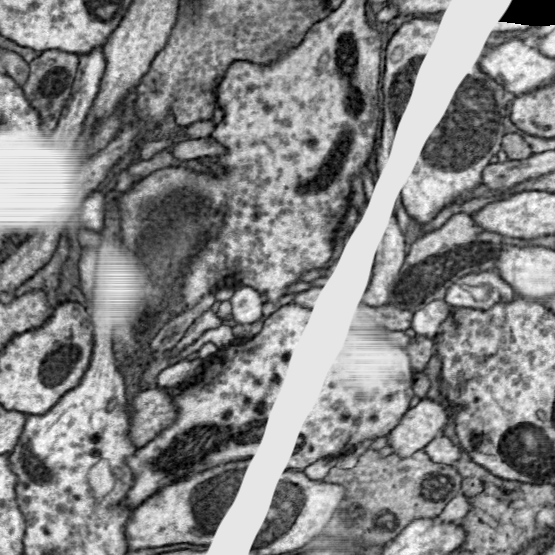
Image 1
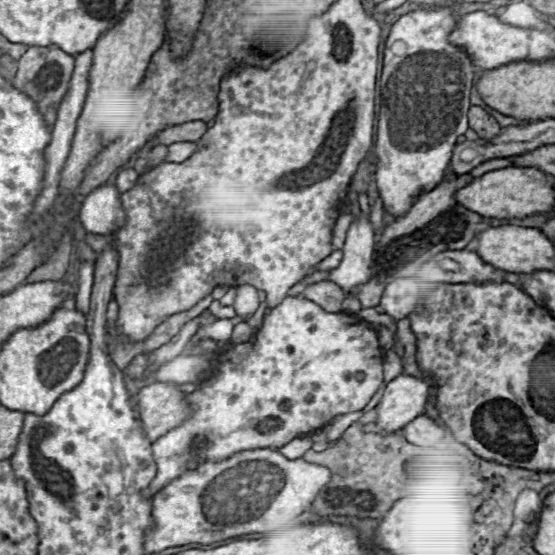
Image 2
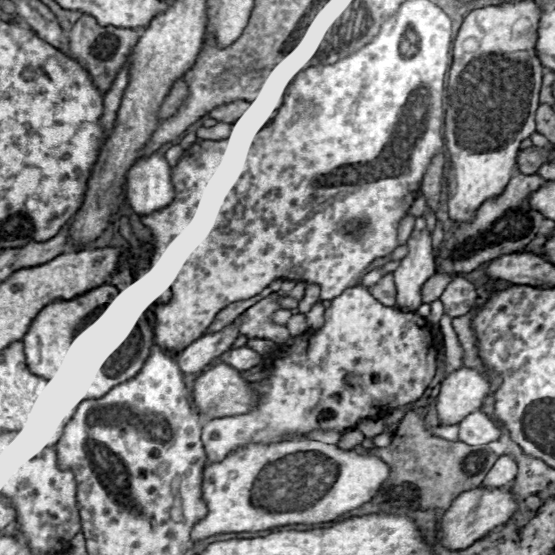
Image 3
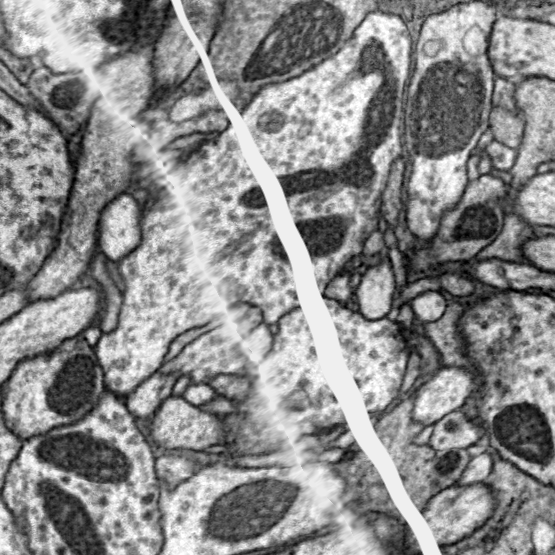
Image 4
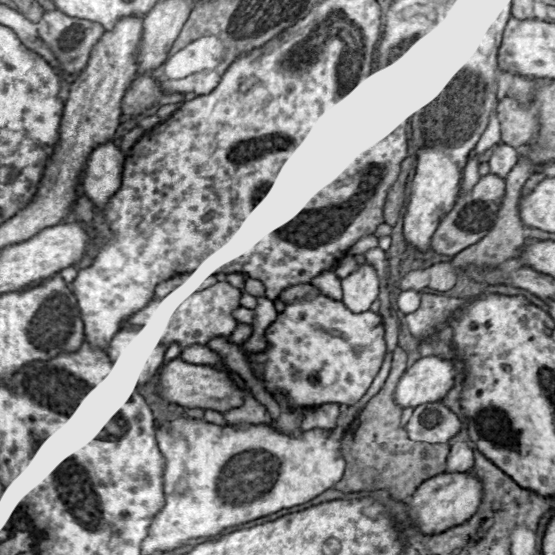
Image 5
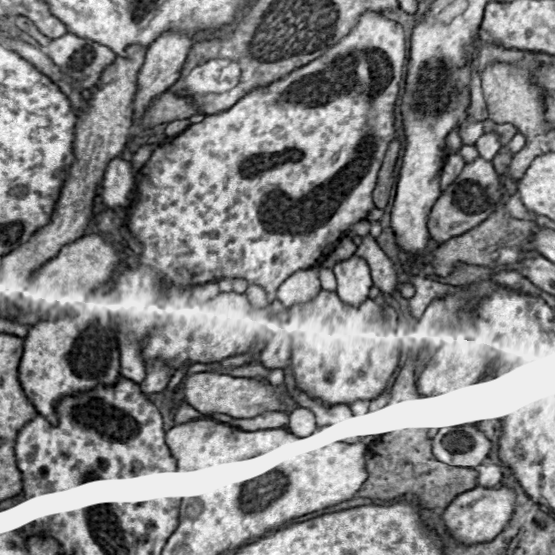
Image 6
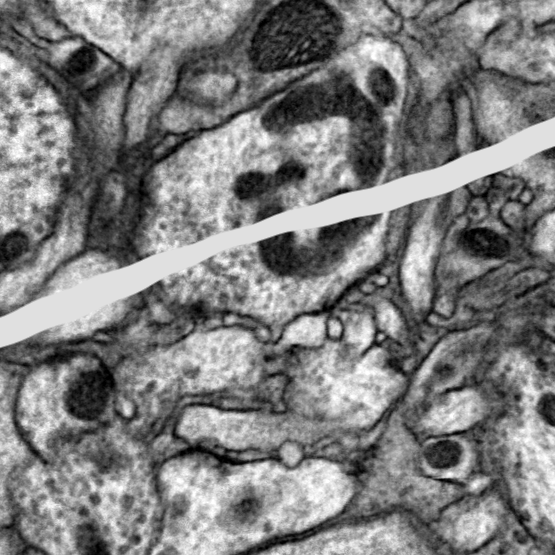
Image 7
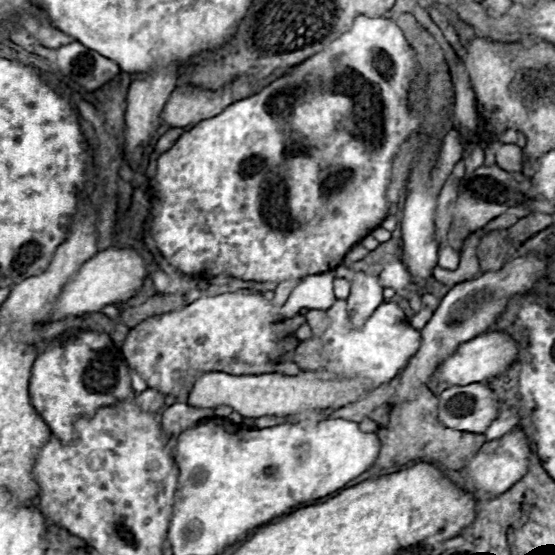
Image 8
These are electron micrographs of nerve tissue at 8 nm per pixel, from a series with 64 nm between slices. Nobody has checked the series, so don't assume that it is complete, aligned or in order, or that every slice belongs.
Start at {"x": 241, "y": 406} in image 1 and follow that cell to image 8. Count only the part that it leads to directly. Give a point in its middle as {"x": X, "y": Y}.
{"x": 378, "y": 353}

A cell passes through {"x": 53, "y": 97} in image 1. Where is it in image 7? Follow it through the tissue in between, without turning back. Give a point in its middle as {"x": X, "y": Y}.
{"x": 85, "y": 66}

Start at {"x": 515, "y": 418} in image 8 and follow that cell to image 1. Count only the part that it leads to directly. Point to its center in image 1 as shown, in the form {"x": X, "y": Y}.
{"x": 458, "y": 508}

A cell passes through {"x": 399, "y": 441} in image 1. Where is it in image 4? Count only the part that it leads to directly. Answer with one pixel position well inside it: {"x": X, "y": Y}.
{"x": 449, "y": 390}

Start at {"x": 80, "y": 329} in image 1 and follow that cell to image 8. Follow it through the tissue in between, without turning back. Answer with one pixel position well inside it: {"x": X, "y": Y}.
{"x": 72, "y": 383}

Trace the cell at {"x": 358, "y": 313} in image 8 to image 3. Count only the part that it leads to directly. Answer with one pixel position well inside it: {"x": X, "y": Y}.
{"x": 418, "y": 268}

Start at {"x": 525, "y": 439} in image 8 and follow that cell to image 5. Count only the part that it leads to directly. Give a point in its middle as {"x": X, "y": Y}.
{"x": 452, "y": 499}

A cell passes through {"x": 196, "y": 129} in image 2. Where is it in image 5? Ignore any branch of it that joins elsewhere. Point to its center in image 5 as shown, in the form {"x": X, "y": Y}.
{"x": 146, "y": 93}

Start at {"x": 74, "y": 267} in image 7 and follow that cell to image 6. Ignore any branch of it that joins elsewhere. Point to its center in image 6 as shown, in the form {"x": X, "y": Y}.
{"x": 91, "y": 261}

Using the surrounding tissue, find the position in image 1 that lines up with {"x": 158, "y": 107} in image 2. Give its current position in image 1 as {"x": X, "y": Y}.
{"x": 160, "y": 110}

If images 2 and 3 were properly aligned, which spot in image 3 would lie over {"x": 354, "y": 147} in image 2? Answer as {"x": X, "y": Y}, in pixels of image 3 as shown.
{"x": 420, "y": 145}

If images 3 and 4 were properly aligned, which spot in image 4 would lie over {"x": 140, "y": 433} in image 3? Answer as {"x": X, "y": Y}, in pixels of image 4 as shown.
{"x": 90, "y": 469}

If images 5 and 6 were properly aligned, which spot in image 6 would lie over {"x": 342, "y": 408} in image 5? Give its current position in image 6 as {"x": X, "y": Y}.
{"x": 357, "y": 408}

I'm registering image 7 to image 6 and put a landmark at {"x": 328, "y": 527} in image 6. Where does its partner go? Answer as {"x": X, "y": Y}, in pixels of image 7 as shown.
{"x": 312, "y": 548}

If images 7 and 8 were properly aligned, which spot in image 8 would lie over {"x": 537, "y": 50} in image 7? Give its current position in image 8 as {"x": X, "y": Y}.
{"x": 531, "y": 14}

